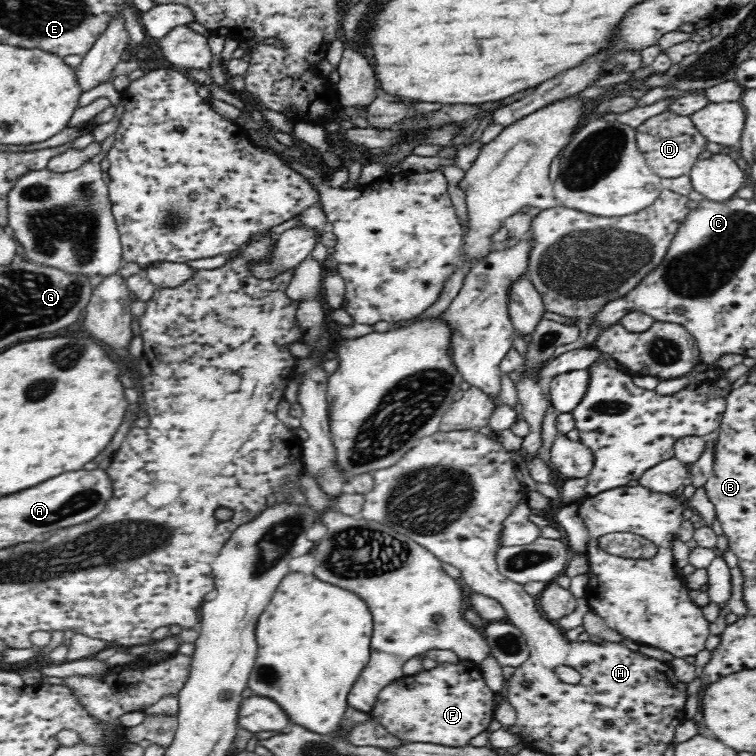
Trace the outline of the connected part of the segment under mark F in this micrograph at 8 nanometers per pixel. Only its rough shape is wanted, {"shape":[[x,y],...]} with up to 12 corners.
{"shape":[[480,664],[397,678],[371,714],[401,742],[456,748],[490,726]]}

